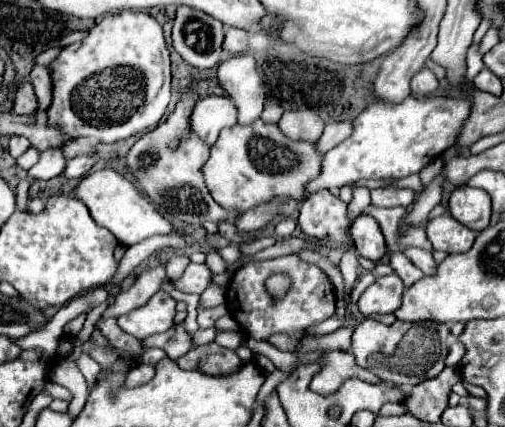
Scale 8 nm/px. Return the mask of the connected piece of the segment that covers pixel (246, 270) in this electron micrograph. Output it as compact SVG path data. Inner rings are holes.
M290 254L272 260L250 260L242 268L238 268L226 288L226 304L246 336L264 340L276 332L298 336L304 328L328 320L334 314L336 296L328 276L316 264L302 260L298 254ZM274 272L284 272L292 276L292 288L282 300L272 300L264 288L266 278Z

